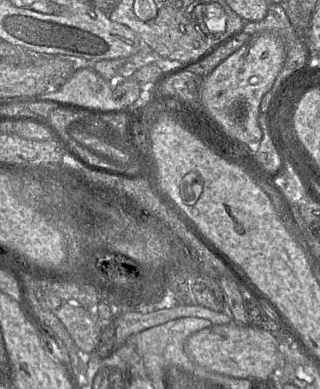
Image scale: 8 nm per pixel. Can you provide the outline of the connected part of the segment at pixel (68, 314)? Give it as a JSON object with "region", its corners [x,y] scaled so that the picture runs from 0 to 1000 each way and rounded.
{"region":[[[197,779],[181,794],[159,799],[197,830],[238,889],[263,910],[297,902],[313,877],[316,843],[259,787]]]}

